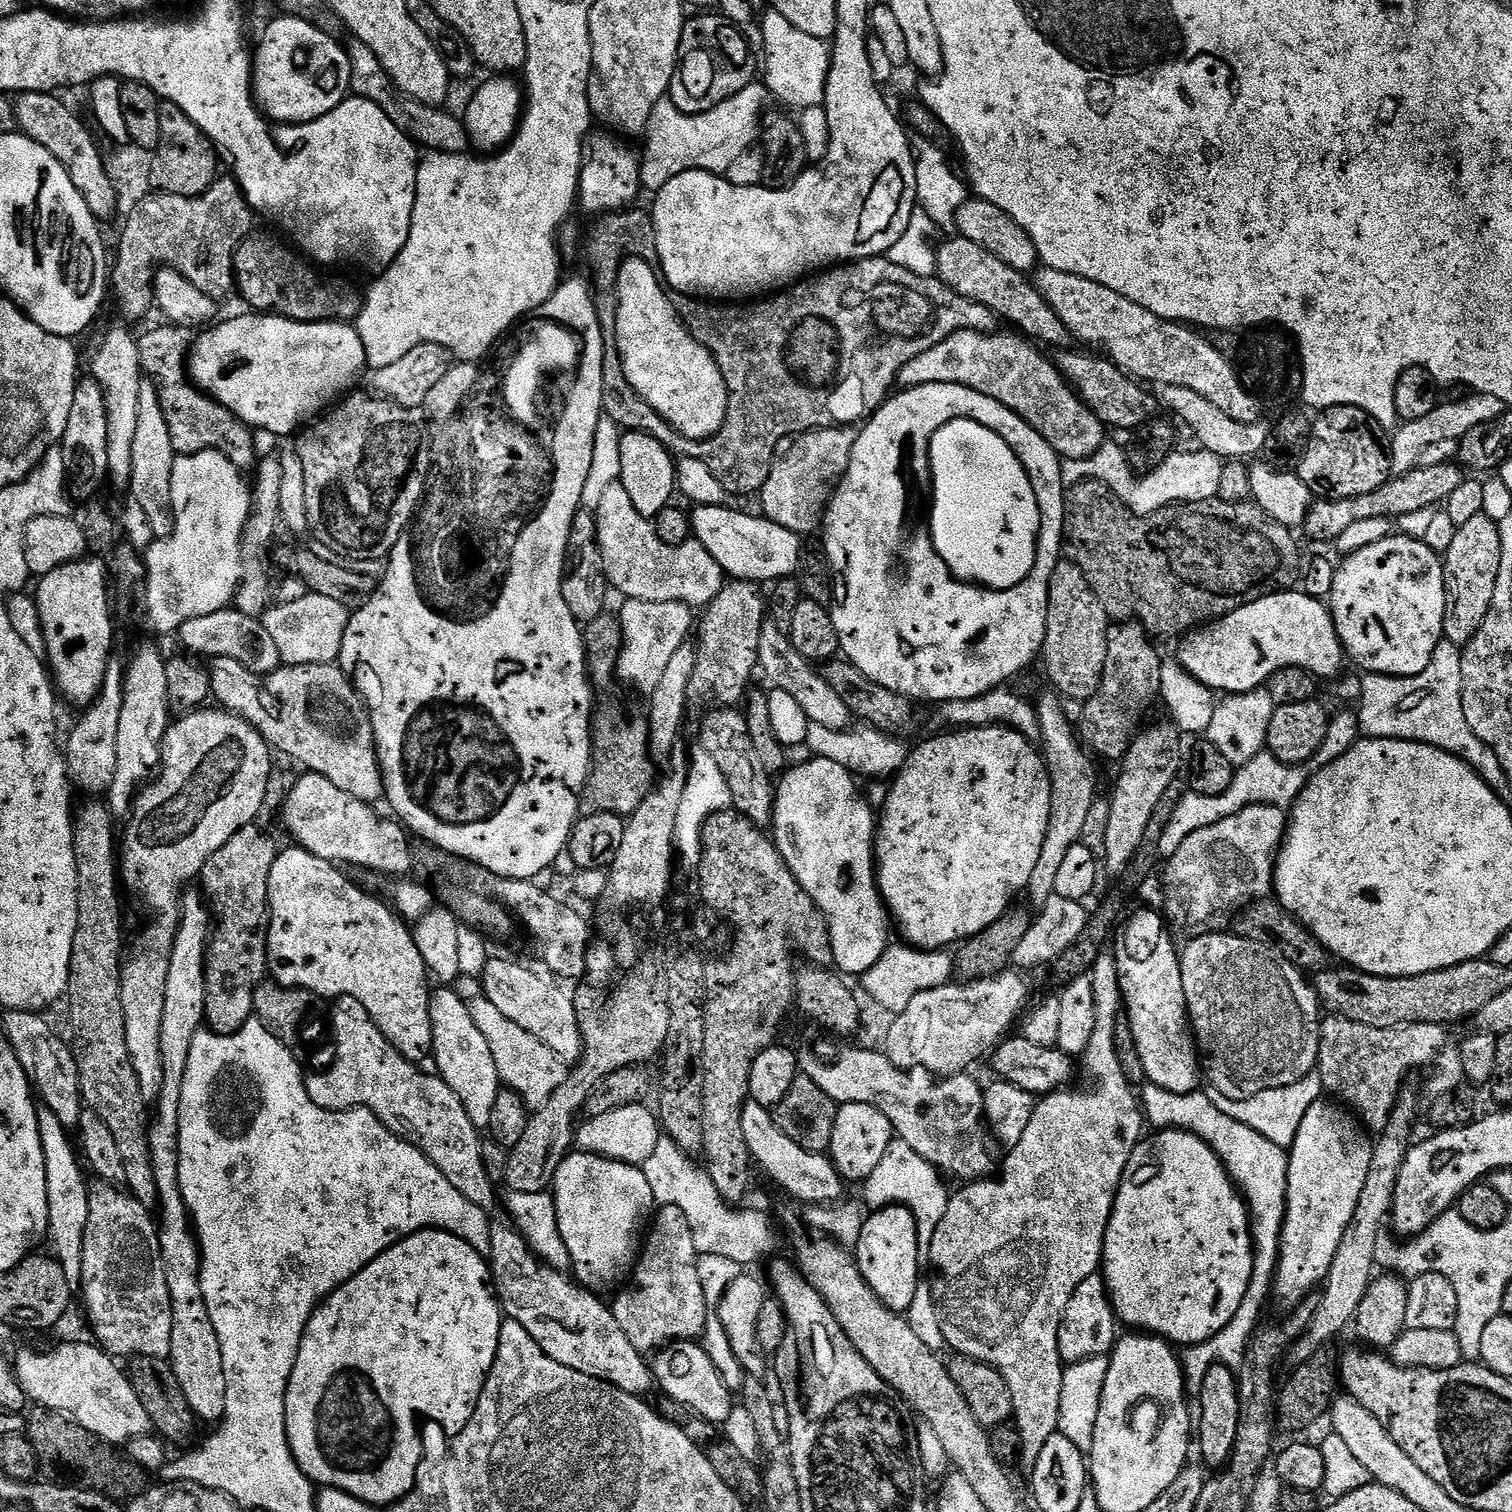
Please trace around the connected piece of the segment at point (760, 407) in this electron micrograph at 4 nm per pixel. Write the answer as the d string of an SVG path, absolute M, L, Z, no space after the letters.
M636 210L601 215L584 244L588 264L592 267L590 280L594 285L598 322L604 331L603 415L622 430L641 432L657 439L673 457L689 456L698 458L698 462L706 462L710 474L714 474L733 497L759 493L770 474L772 456L780 440L814 428L855 425L859 416L871 416L888 399L902 366L906 366L910 358L930 350L955 332L971 328L978 332L995 332L998 328L998 317L986 310L986 306L962 298L938 278L919 276L884 256L829 267L755 302L705 302L700 298L677 295L674 300L676 315L689 334L710 353L728 391L728 409L719 432L708 440L691 440L674 431L652 411L630 386L620 367L620 351L616 349L616 279L620 265L630 256L641 256L649 262L656 260L656 235L651 215L647 211L632 211Z

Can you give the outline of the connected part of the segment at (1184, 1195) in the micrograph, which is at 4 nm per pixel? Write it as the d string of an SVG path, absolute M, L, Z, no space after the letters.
M1178 1128L1157 1131L1156 1136L1149 1135L1141 1139L1132 1152L1130 1162L1122 1174L1120 1189L1116 1191L1116 1201L1112 1207L1112 1217L1108 1220L1108 1229L1104 1239L1104 1259L1102 1275L1108 1286L1108 1298L1112 1301L1112 1310L1116 1313L1121 1325L1129 1324L1129 1329L1151 1334L1161 1340L1167 1340L1176 1346L1191 1346L1209 1340L1242 1306L1242 1298L1246 1298L1246 1290L1250 1286L1252 1267L1254 1266L1254 1249L1252 1246L1252 1225L1247 1203L1240 1194L1239 1188L1232 1182L1218 1154L1202 1138L1193 1132L1182 1132Z

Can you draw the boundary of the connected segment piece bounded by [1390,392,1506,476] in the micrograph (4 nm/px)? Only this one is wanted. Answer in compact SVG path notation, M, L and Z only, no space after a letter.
M1481 392L1475 394L1464 394L1461 400L1452 400L1449 404L1437 403L1430 414L1425 414L1423 418L1405 420L1391 433L1392 448L1390 444L1390 472L1392 476L1404 476L1410 469L1417 467L1420 461L1422 450L1427 450L1437 442L1459 442L1464 435L1474 426L1482 426L1482 422L1494 422L1506 410L1506 406L1498 398L1487 396Z

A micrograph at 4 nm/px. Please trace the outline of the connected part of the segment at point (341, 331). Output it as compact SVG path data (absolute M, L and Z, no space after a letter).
M271 314L248 315L252 316L236 316L225 324L217 323L201 331L188 353L188 374L200 391L226 406L253 430L261 428L272 436L299 433L321 413L331 409L341 397L351 393L357 387L355 384L360 375L368 368L366 346L362 346L362 338L351 323L307 324Z

